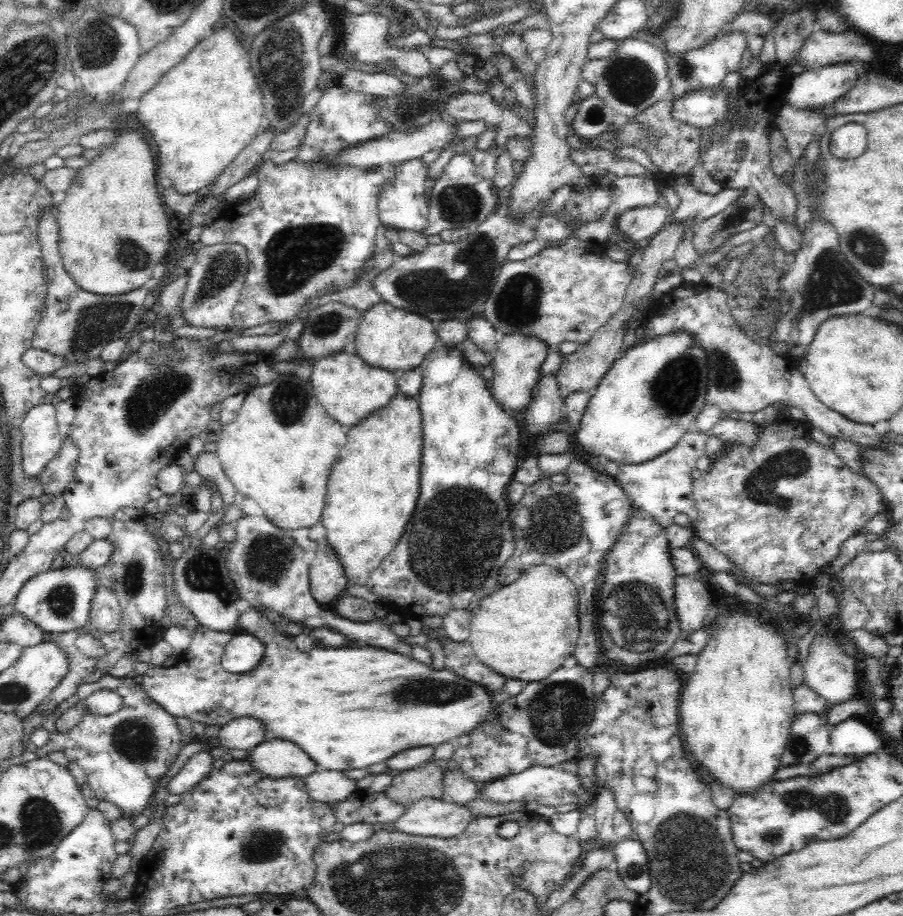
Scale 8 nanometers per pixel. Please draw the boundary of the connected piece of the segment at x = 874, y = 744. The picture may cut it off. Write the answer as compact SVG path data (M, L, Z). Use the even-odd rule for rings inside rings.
M847 718L831 727L829 736L830 754L842 757L850 756L850 759L857 760L864 758L866 755L874 754L882 746L883 742L874 733L874 729L871 726L865 725L860 718Z

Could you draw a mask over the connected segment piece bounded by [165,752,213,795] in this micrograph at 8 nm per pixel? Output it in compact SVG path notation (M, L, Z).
M194 753L166 784L168 794L181 794L192 790L211 771L212 759L209 753Z

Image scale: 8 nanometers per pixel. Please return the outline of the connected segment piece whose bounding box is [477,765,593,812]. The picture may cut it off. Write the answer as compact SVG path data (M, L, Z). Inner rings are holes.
M534 765L526 768L518 774L506 775L498 780L484 783L481 789L477 790L477 796L486 802L494 802L494 804L506 802L538 802L542 805L543 811L552 811L553 808L575 802L578 805L584 805L592 802L592 796L589 796L585 790L579 785L576 775L572 775L560 767L543 767Z

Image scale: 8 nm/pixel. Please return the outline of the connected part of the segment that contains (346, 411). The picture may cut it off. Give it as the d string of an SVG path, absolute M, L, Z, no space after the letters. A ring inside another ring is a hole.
M338 352L324 359L313 361L311 387L330 418L341 424L345 431L354 428L372 412L386 408L396 396L417 399L423 382L421 367L398 375L383 368L364 363L356 353Z

